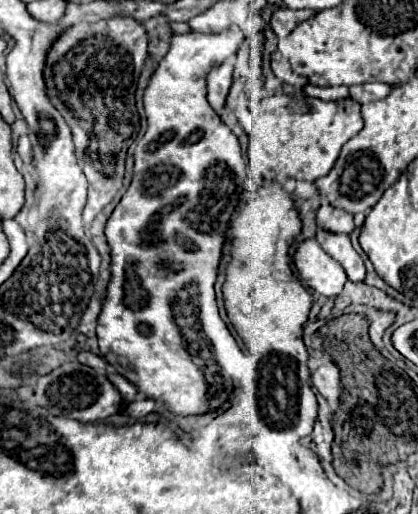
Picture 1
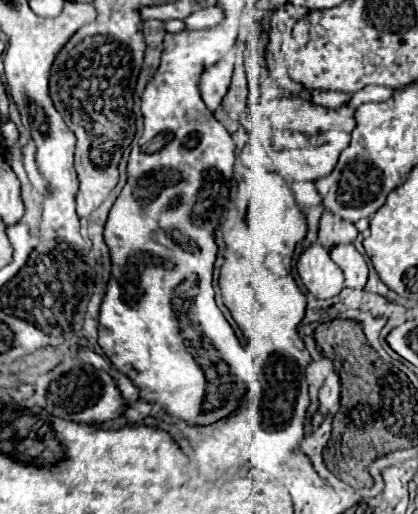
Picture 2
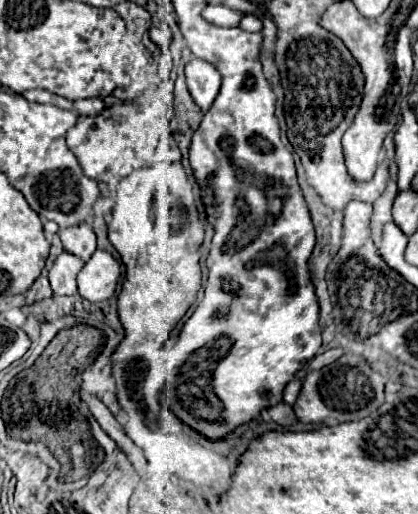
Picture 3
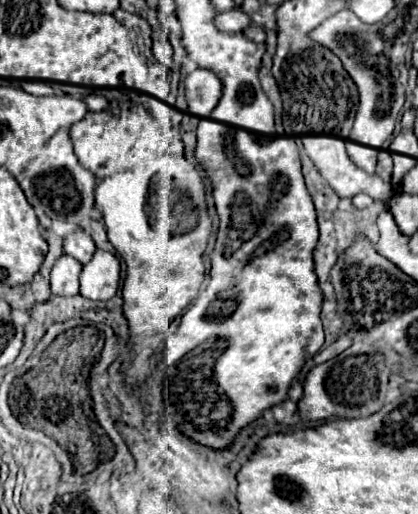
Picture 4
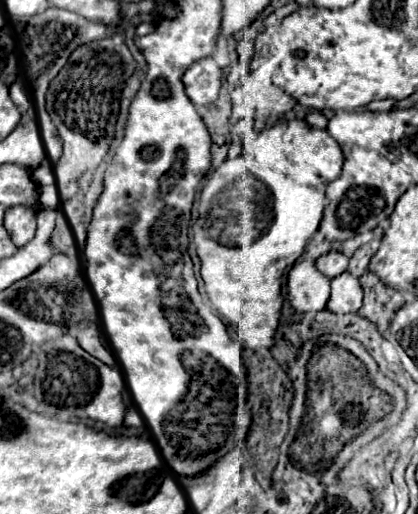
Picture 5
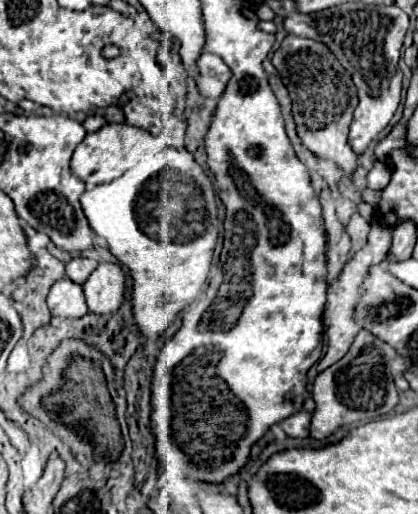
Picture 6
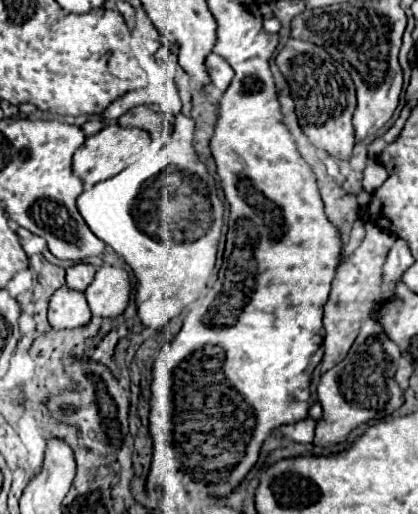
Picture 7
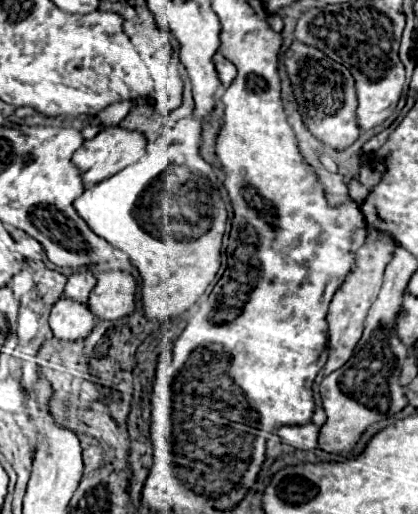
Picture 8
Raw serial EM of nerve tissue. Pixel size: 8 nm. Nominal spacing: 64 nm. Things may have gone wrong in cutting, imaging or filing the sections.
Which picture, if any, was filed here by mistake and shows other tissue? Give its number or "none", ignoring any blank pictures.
none

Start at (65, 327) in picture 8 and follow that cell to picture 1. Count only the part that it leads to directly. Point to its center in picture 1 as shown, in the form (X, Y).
(338, 247)

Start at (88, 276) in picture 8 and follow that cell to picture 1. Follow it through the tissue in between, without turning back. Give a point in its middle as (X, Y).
(329, 218)

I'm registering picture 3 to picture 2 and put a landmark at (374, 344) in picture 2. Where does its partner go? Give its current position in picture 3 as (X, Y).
(43, 344)

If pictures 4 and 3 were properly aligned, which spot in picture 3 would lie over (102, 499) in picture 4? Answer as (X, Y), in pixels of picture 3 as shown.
(101, 502)

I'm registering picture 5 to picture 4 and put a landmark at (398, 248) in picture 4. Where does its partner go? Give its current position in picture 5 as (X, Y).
(30, 251)

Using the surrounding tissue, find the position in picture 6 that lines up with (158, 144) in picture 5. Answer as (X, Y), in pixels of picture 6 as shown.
(249, 140)

